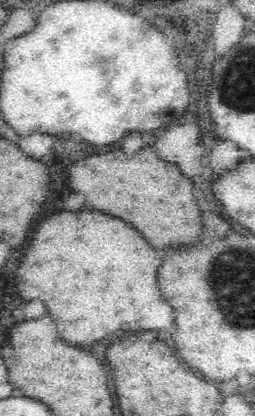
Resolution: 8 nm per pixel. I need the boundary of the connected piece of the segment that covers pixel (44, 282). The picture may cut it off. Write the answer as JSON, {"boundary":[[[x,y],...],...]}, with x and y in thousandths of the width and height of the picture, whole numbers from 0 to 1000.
{"boundary":[[[204,510],[157,524],[110,572],[110,596],[78,615],[63,644],[63,702],[102,721],[165,721],[188,755],[227,784],[235,813],[275,827],[353,827],[400,808],[478,793],[510,779],[557,788],[612,784],[612,774],[651,784],[675,774],[675,740],[635,716],[612,692],[612,644],[627,635],[620,606],[573,582],[573,572],[502,534],[400,514],[400,510]]]}

